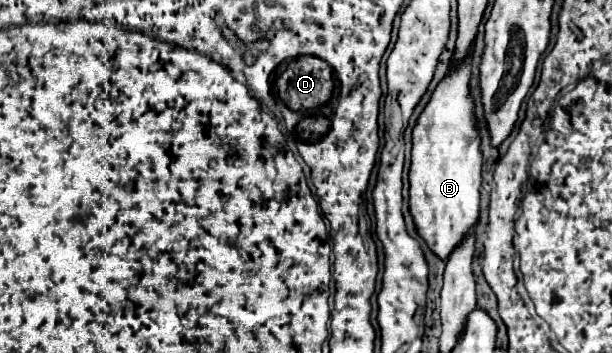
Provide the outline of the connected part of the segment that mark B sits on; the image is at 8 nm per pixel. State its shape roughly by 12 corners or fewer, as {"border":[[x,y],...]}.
{"border":[[470,55],[412,131],[408,209],[446,261],[478,221]]}

